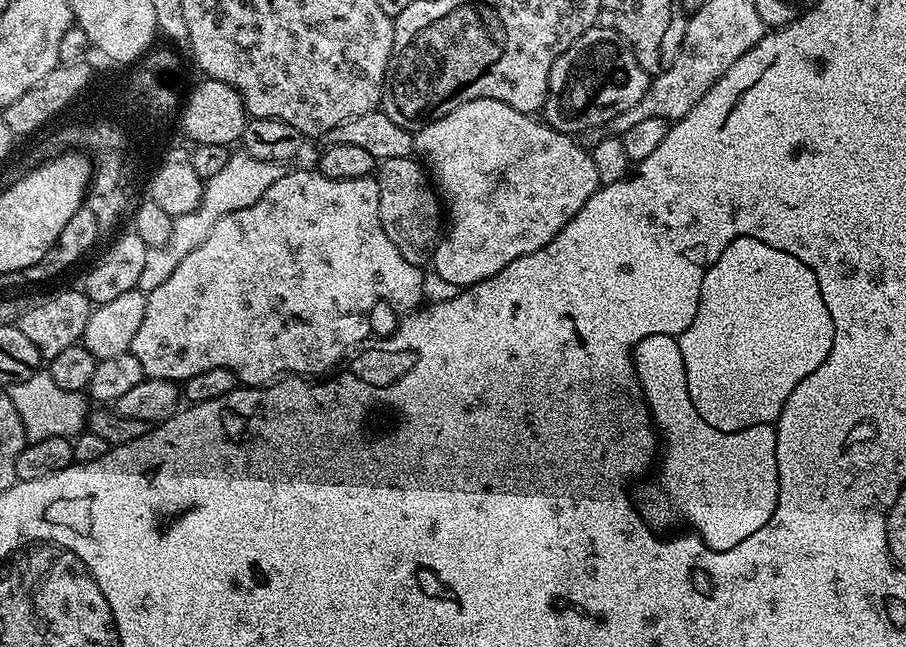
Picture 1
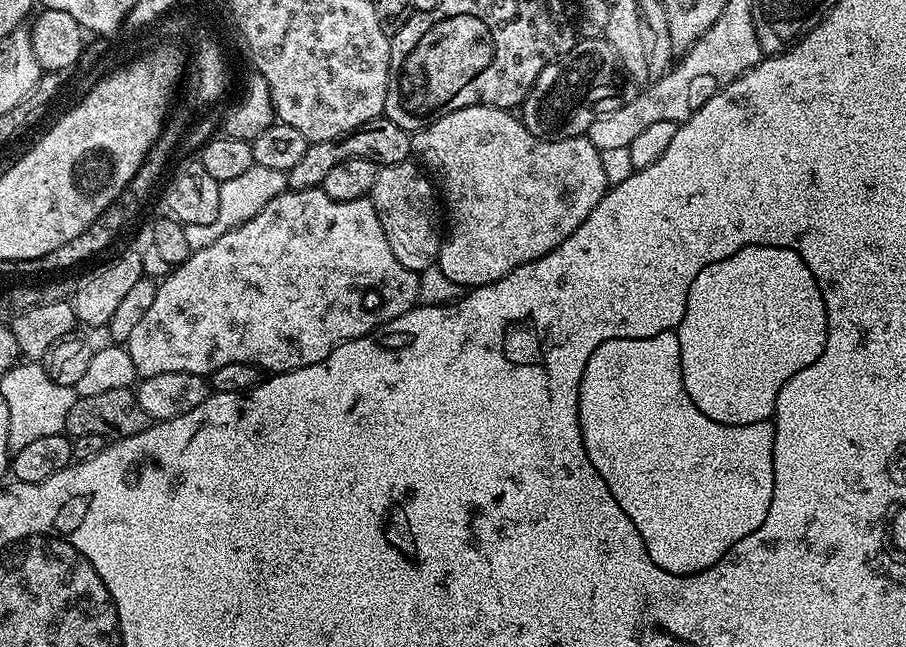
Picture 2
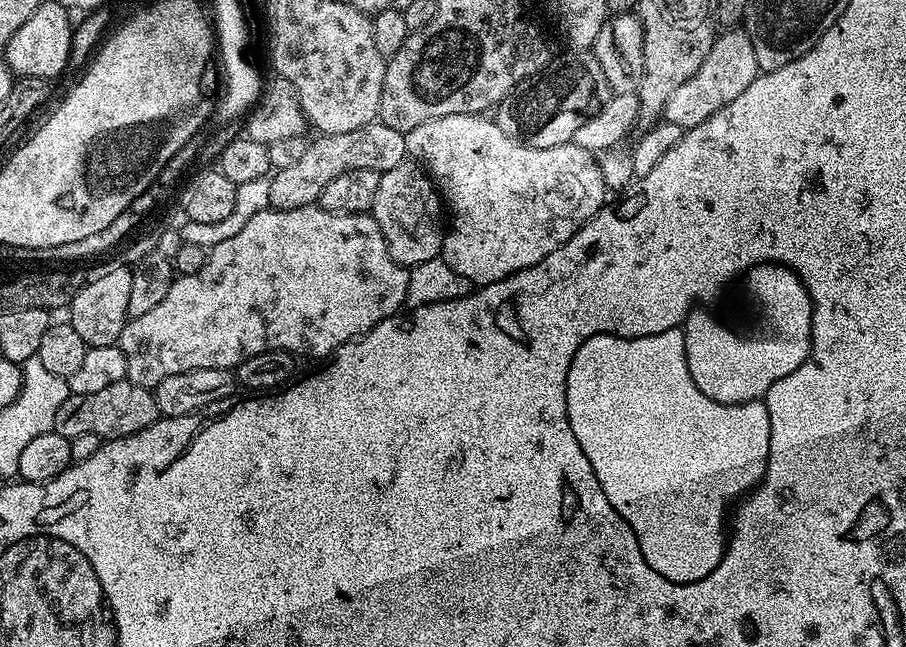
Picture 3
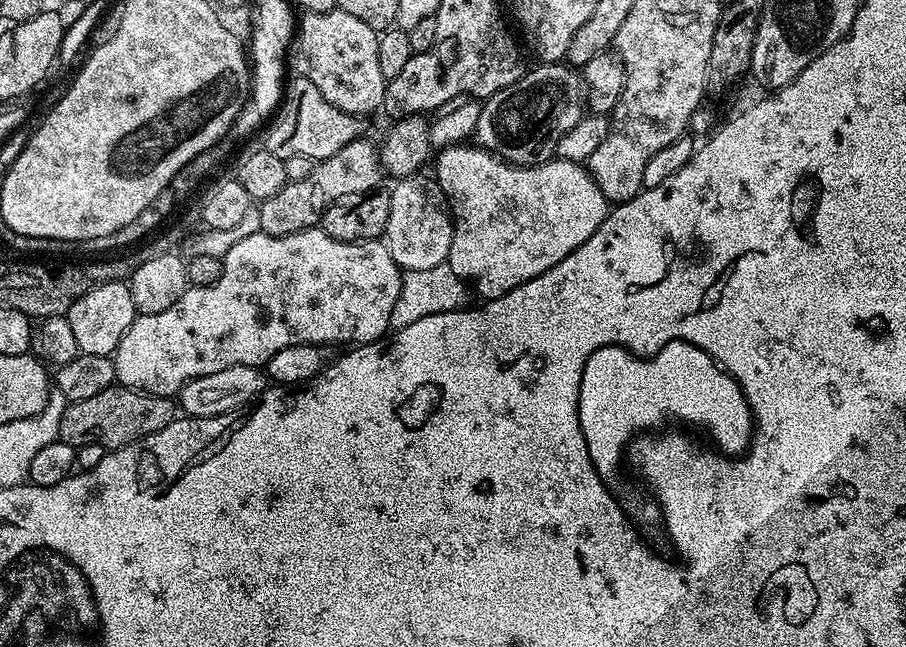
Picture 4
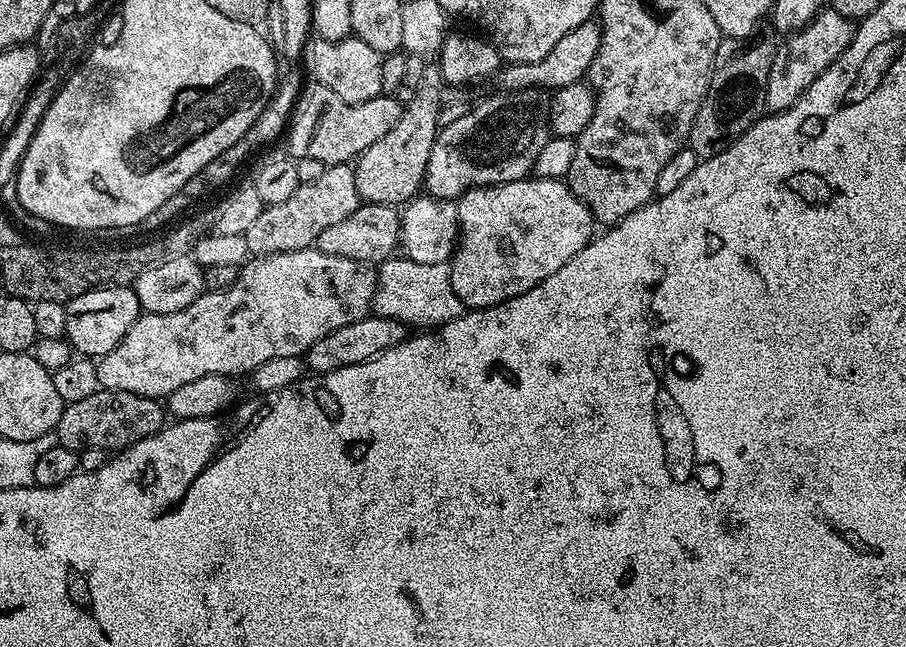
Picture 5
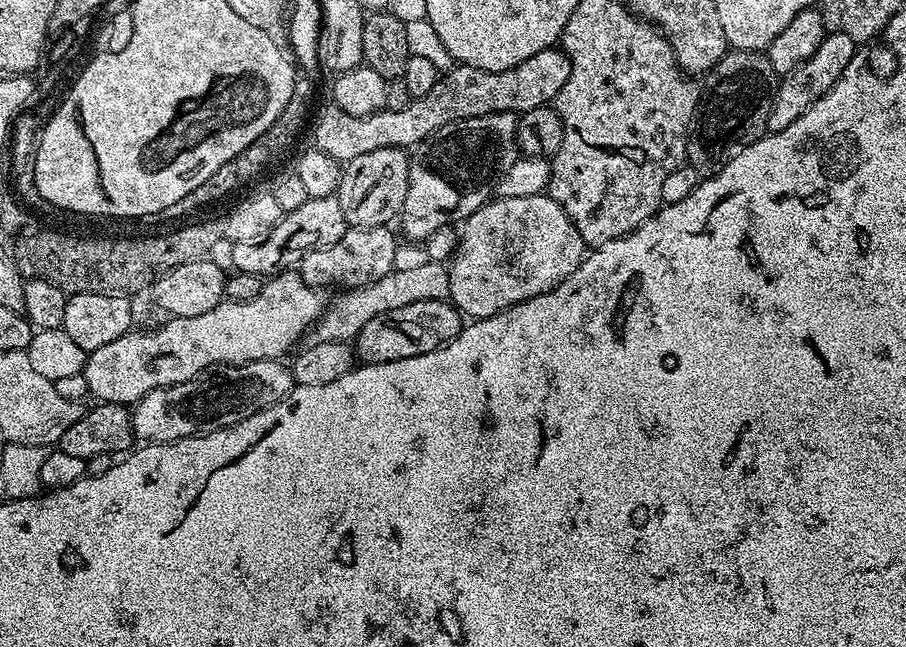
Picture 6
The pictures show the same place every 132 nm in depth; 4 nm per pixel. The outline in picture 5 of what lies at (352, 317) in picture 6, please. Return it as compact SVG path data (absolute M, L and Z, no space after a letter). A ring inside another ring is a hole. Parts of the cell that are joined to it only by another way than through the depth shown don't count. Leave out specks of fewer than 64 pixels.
M389 258L379 265L376 293L372 299L372 312L375 315L397 320L416 330L435 330L441 324L454 322L454 318L464 315L466 309L462 298L454 294L448 264L427 264L407 258L396 259Z

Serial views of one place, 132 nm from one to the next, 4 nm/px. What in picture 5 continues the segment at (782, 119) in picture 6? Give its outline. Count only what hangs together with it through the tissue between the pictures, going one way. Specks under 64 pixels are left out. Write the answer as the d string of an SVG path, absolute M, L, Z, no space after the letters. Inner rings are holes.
M825 6L806 26L785 35L781 39L784 41L776 48L770 66L770 76L766 82L764 102L767 111L775 114L794 106L794 102L798 102L798 98L802 98L802 94L814 82L814 78L821 76L844 53L846 46L850 46L855 33L853 21L838 14L835 8Z

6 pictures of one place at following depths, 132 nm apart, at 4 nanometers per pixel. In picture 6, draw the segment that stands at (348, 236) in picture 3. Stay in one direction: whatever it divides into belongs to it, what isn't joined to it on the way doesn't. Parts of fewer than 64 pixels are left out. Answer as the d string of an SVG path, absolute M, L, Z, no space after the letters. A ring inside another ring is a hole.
M289 270L279 273L265 279L258 298L250 298L250 302L225 299L218 306L214 306L214 310L206 310L206 314L194 314L194 318L173 316L165 319L165 324L161 328L154 329L153 332L130 330L122 338L114 342L106 342L106 346L98 346L98 350L87 353L85 360L88 361L82 365L86 386L93 397L97 396L95 398L97 401L134 406L146 394L150 394L150 390L181 384L200 372L207 372L208 369L216 367L217 364L280 360L305 339L306 333L324 313L326 307L324 296L323 291L310 287L302 279L299 271Z

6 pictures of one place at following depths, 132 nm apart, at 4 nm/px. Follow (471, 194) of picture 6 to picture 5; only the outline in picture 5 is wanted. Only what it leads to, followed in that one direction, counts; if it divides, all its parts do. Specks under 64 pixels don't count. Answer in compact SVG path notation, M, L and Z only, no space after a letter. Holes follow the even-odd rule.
M527 88L521 92L497 91L495 95L437 131L424 175L427 195L455 202L470 188L523 180L535 169L538 154L542 154L550 138L549 93L543 88Z

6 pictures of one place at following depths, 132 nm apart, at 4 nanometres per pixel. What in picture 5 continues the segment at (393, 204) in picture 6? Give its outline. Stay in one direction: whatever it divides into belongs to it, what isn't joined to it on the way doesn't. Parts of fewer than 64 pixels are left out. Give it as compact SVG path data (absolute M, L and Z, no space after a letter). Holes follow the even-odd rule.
M435 71L426 73L412 101L401 111L398 126L394 126L394 130L389 130L379 142L374 142L374 146L356 157L356 189L363 203L403 206L421 191L426 166L430 162L430 150L434 150L438 125L441 123L440 88L442 81L439 75Z

